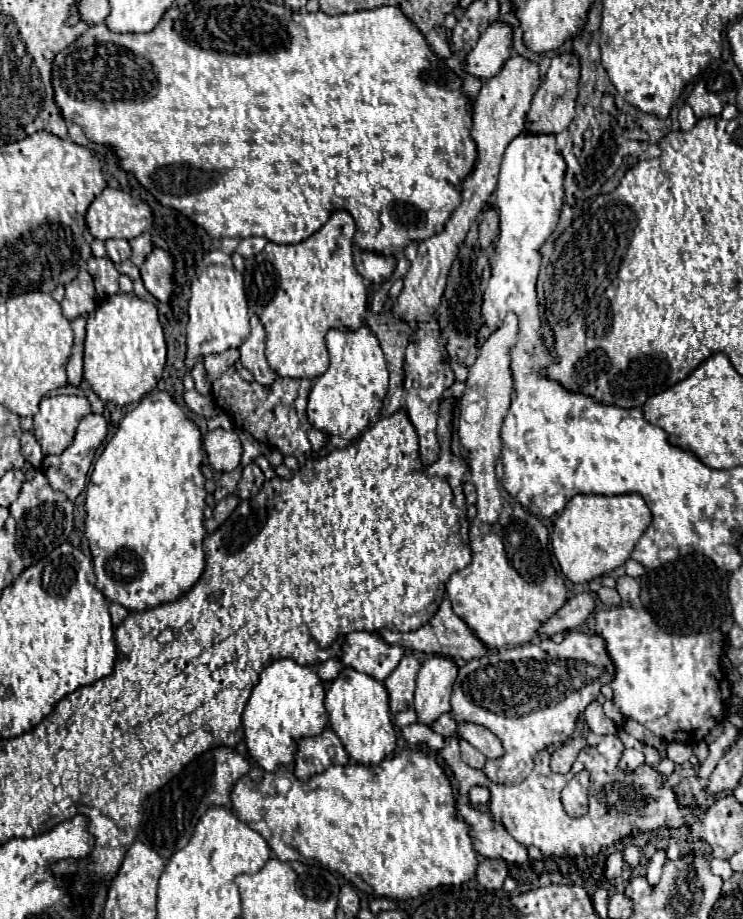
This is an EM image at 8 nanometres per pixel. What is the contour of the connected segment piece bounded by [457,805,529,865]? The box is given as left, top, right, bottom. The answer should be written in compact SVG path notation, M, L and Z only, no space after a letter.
M457 805L457 817L463 819L471 827L471 837L473 837L473 849L485 859L501 857L507 863L529 863L527 849L519 845L503 825L493 823L489 813L477 811L471 805Z

